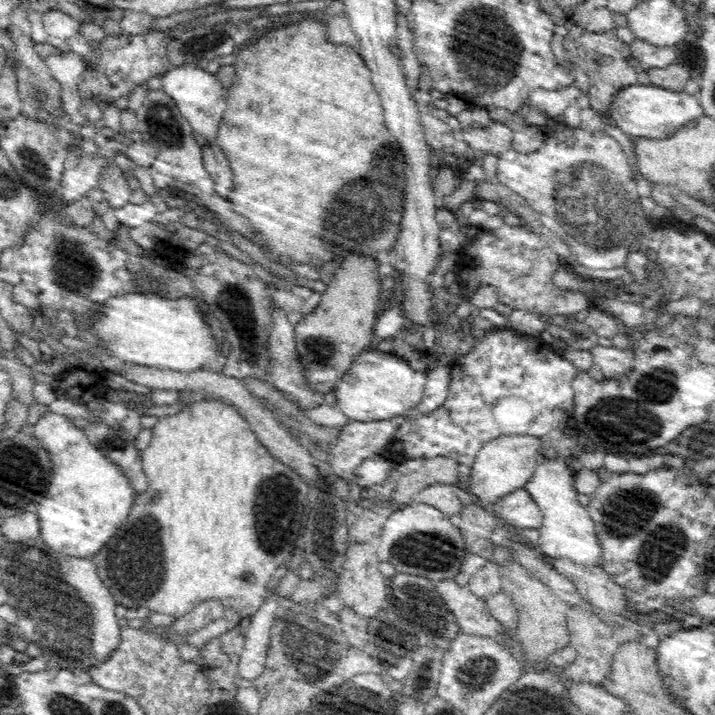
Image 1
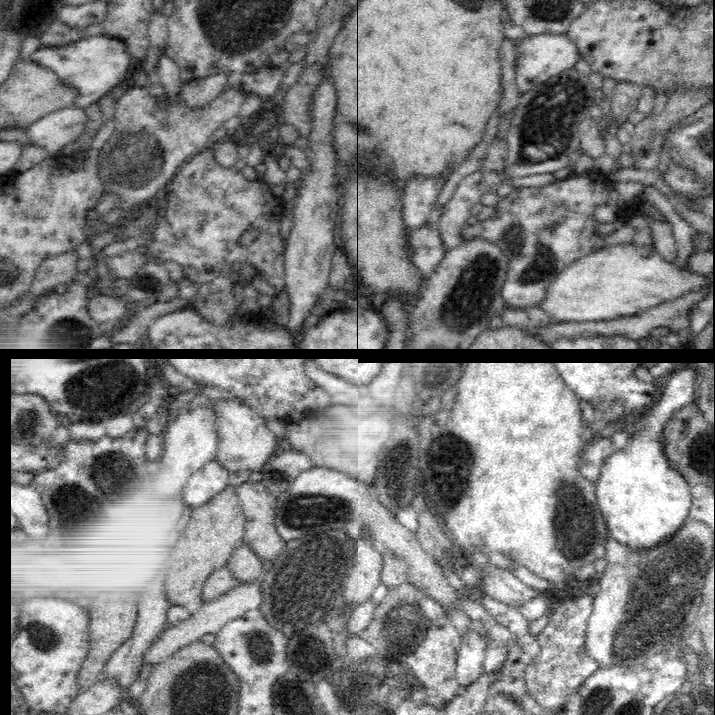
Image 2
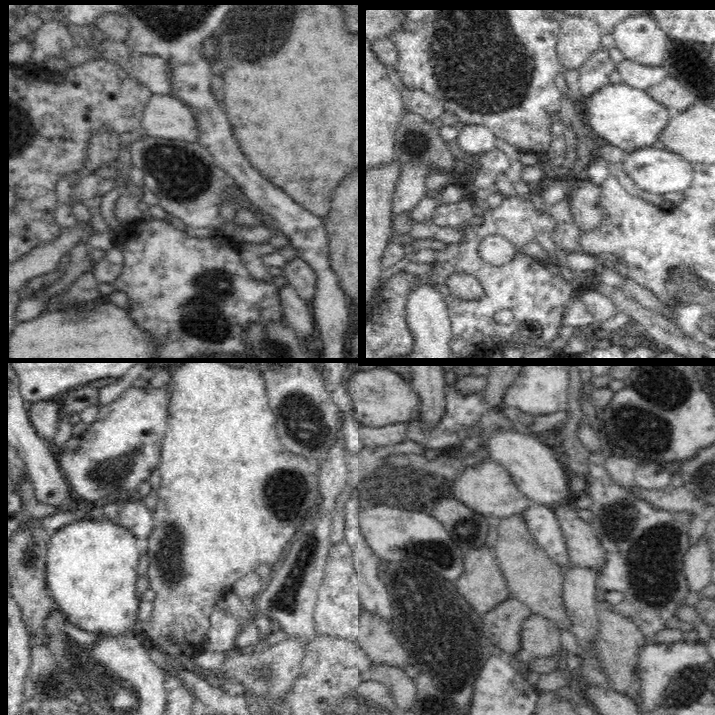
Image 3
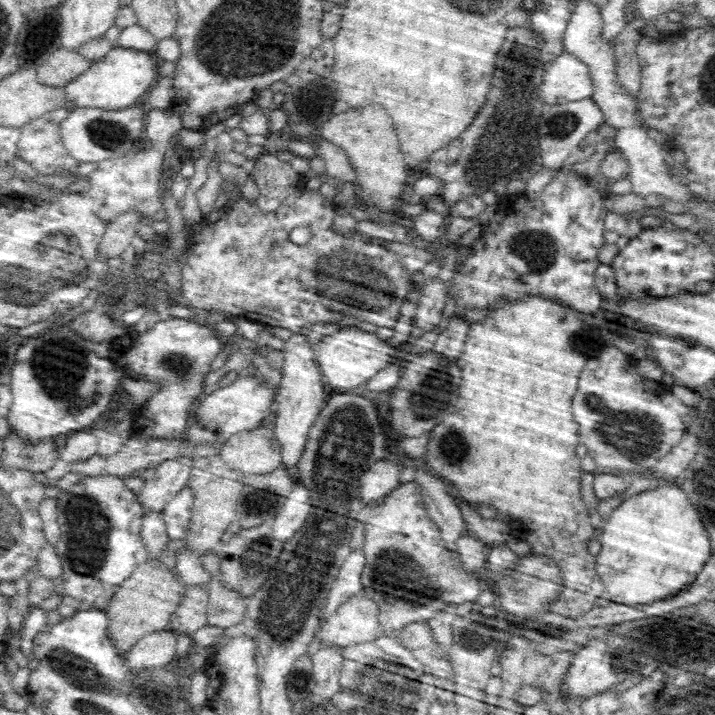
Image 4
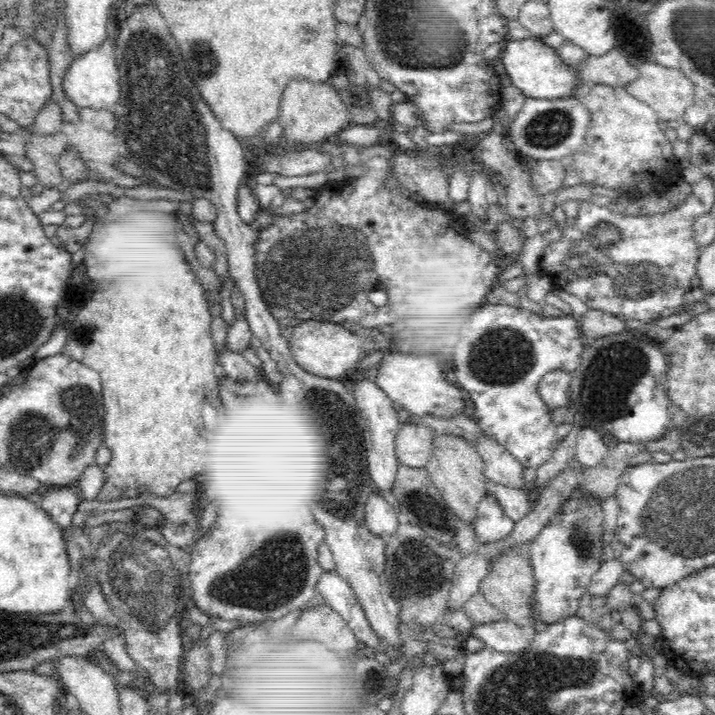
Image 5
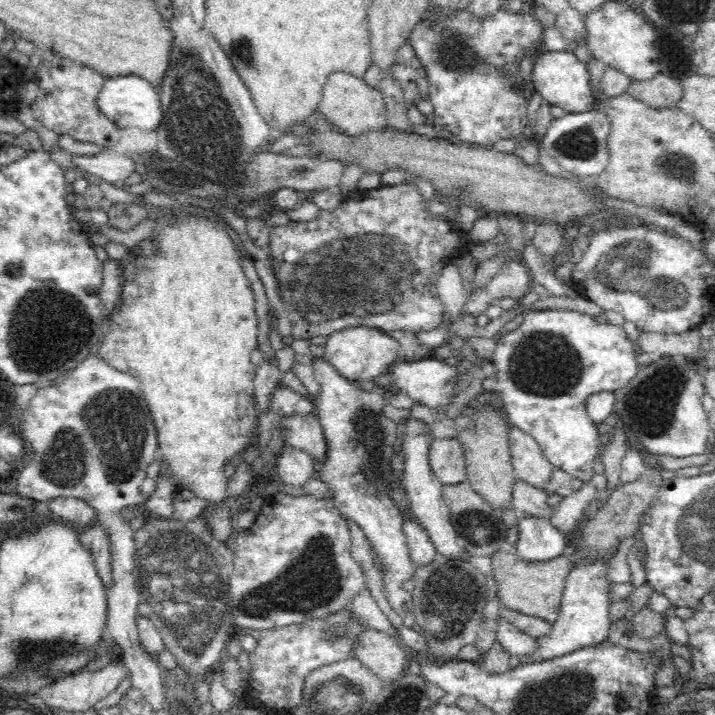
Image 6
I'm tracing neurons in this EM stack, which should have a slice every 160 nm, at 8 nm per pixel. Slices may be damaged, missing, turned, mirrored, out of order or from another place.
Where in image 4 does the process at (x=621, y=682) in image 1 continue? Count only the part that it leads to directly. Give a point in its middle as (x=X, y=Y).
(x=143, y=603)

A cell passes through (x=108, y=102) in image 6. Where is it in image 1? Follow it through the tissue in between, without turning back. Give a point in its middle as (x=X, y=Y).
(x=201, y=99)

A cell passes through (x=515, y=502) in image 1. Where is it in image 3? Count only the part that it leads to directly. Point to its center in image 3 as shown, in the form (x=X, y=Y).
(x=540, y=520)

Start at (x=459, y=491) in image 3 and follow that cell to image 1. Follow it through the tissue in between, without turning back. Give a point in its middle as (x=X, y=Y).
(x=506, y=463)

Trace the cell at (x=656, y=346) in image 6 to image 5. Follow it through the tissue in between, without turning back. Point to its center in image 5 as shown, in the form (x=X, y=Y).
(x=594, y=325)

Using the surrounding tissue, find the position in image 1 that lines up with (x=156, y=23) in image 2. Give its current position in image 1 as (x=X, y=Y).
(x=574, y=75)

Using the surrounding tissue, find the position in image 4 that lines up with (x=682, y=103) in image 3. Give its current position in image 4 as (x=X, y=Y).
(x=47, y=66)

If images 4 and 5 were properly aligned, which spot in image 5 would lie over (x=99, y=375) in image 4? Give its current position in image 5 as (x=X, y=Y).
(x=573, y=366)

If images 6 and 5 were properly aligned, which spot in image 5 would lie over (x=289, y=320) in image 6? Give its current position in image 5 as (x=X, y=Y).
(x=247, y=312)

